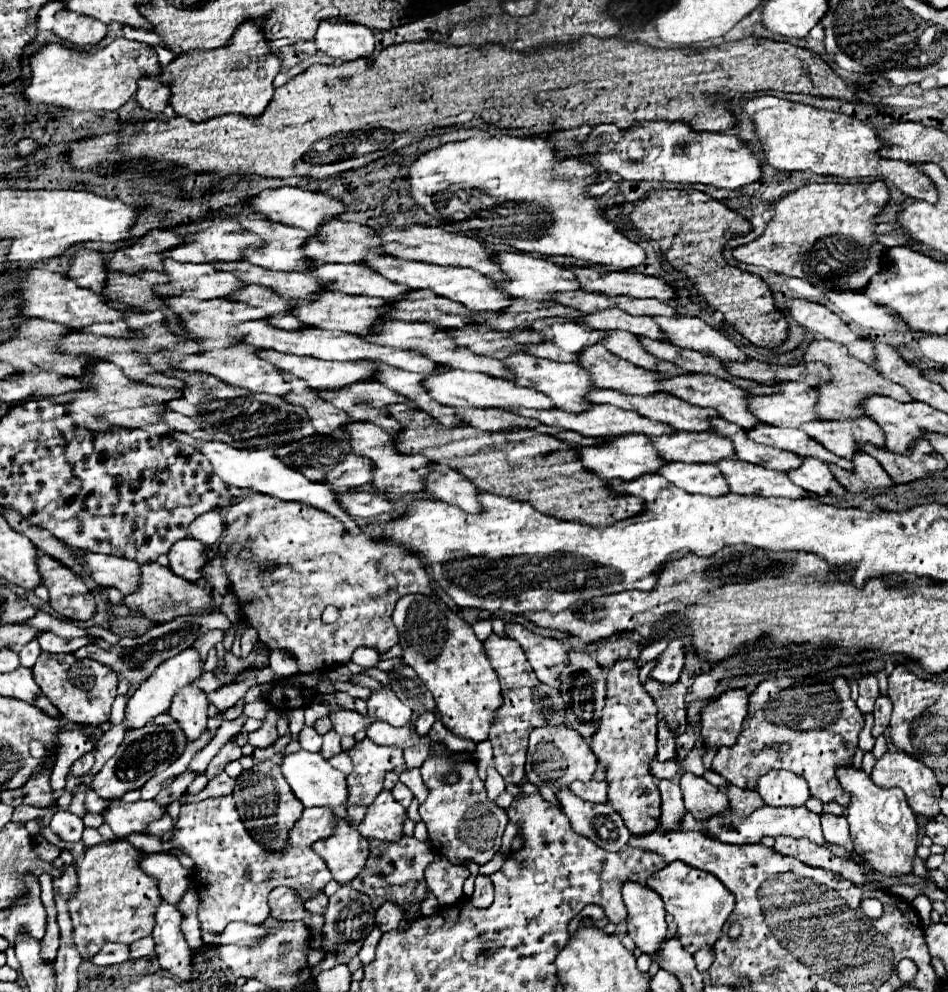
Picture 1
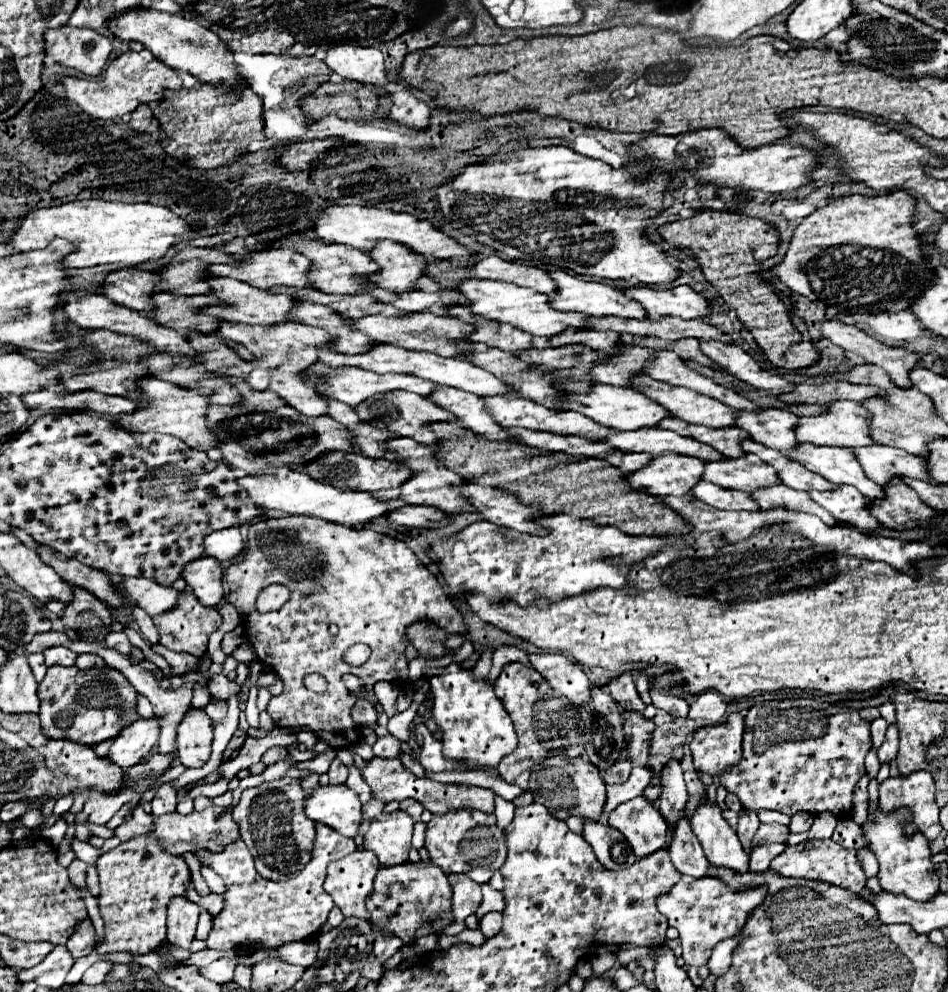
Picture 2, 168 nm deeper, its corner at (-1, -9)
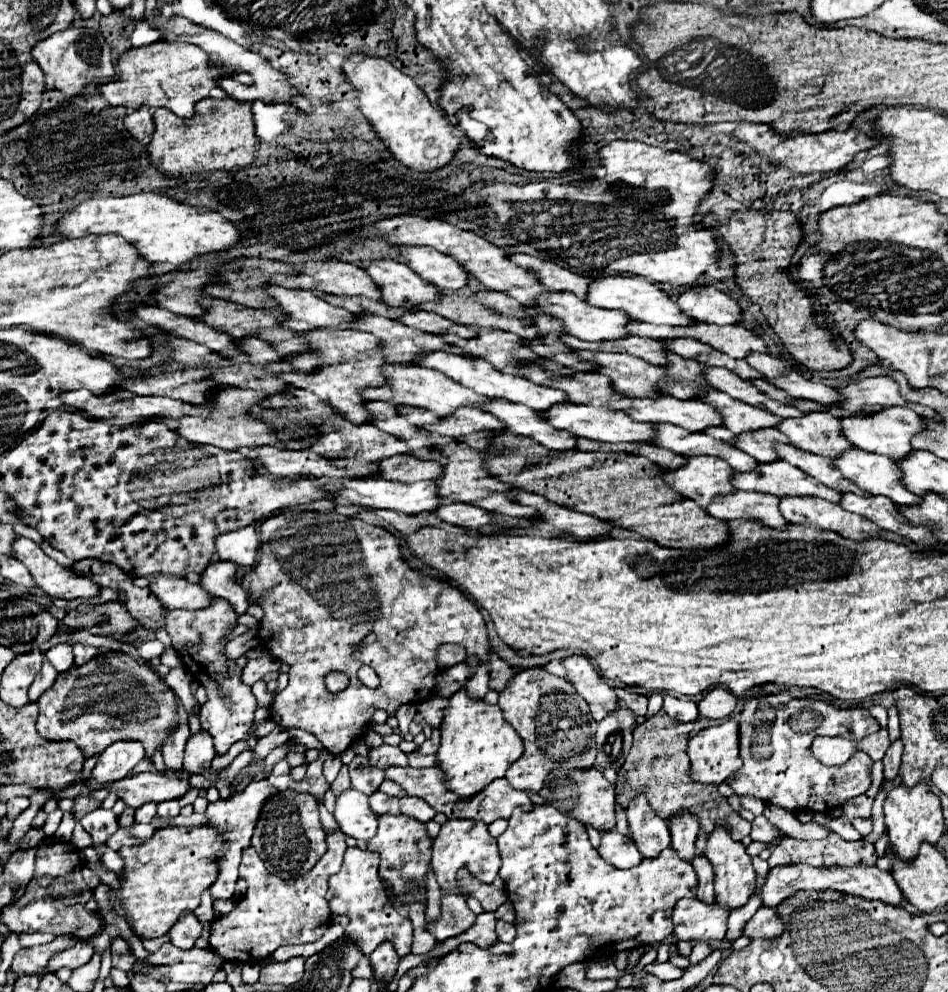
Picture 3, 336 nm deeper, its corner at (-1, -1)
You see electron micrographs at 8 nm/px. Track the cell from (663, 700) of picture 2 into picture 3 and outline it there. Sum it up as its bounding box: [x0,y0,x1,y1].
[664,695,698,721]

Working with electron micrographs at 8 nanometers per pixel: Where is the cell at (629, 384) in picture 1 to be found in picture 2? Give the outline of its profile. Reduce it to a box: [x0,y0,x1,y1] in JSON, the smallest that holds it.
[634,375,738,429]

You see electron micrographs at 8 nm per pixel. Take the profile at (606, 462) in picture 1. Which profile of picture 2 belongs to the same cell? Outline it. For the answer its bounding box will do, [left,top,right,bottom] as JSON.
[630,455,704,495]

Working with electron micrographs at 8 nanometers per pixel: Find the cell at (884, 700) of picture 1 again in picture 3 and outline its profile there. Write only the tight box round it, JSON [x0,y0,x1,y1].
[882,739,904,779]

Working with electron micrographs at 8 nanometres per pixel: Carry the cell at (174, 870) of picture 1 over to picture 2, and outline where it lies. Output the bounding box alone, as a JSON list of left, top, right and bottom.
[168,897,200,949]

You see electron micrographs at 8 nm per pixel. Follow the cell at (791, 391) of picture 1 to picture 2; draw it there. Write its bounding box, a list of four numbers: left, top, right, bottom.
[796,401,874,447]

